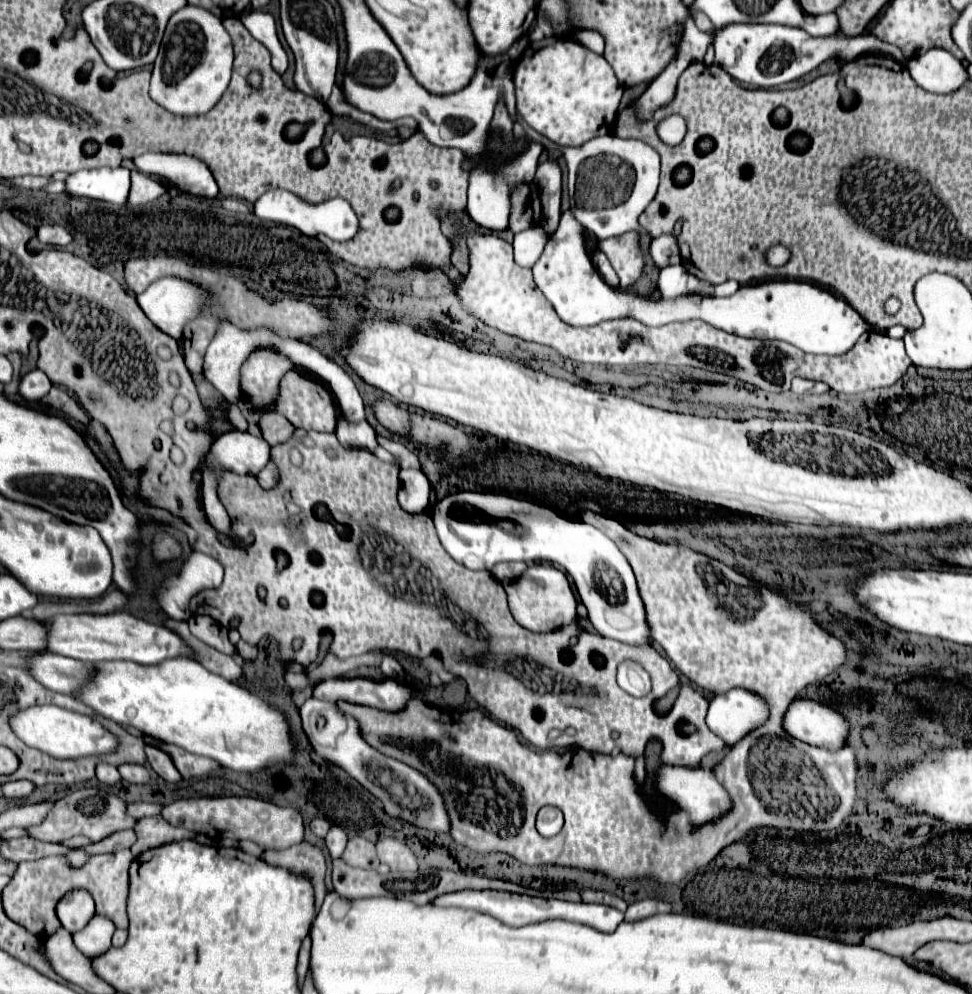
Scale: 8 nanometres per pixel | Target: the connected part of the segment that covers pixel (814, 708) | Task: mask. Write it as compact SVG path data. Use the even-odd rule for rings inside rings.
M795 699L791 709L787 709L785 727L789 735L795 735L795 739L803 739L805 743L829 749L845 747L847 719L843 719L829 705L809 699Z

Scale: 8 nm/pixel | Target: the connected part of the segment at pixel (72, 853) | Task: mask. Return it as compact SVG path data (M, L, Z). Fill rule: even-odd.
M75 847L75 849L69 849L63 857L65 857L65 861L67 861L69 867L81 869L91 859L91 853L87 853L83 847Z

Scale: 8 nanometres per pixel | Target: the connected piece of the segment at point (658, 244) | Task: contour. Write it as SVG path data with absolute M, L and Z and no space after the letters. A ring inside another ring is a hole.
M675 229L671 235L661 235L661 237L651 241L651 257L653 257L653 261L655 261L655 265L659 269L663 269L667 265L671 255L679 253L677 251L677 243L675 243L675 235L677 233L679 233L679 229Z

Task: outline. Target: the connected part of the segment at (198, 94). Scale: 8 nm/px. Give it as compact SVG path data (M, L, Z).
M187 5L173 13L151 77L151 99L175 115L203 115L225 93L233 67L232 40L211 11Z

